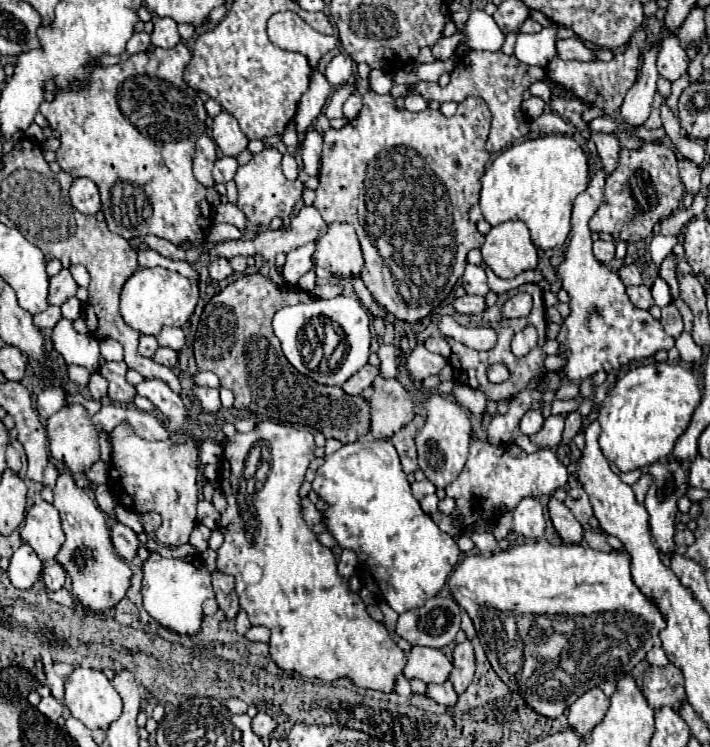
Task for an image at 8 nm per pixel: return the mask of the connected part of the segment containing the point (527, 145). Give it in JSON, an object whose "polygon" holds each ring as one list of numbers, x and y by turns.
{"polygon":[[549,134,503,150,479,182,479,206,491,226,521,220,527,224,533,244,549,250,563,246,569,236,573,200,589,184,589,166,581,146,571,136]]}

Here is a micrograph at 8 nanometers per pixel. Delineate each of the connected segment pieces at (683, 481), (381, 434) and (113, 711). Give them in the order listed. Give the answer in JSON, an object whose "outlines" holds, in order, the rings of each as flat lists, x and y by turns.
{"outlines":[[[669,458,667,462,655,462,653,466,647,468,647,472,653,476,653,484,647,492,645,498,645,508,649,512,649,526,651,526,651,534,655,538,657,548,663,554,673,554,675,552,675,542,673,542,673,534,675,534,675,516,677,516,677,500,679,496,685,494,687,490,687,466,683,466,681,462]],[[377,376,373,380,373,396,369,400,371,404,371,436,389,440,395,436,403,426,407,426,415,412,413,402,407,390,393,378,385,380]],[[75,668,69,674,69,680,65,682,65,704,71,710,73,718,81,720,91,730,105,730,111,722,115,722,121,716,121,698,117,690,103,672,93,668]]]}

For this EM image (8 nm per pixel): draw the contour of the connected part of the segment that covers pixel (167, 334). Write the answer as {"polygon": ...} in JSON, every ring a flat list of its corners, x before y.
{"polygon":[[163,328,157,336,159,346,167,346,171,350,181,350,185,344,185,332,181,328]]}

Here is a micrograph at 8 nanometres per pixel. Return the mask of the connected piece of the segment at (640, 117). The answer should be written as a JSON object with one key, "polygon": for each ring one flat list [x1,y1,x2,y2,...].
{"polygon":[[657,46,643,54,639,78,627,90,625,100,619,108,621,118,627,126,643,126,643,122,649,118,651,102,653,102,653,94,655,94,655,82,659,76,657,66,655,66,655,58,657,58]]}

